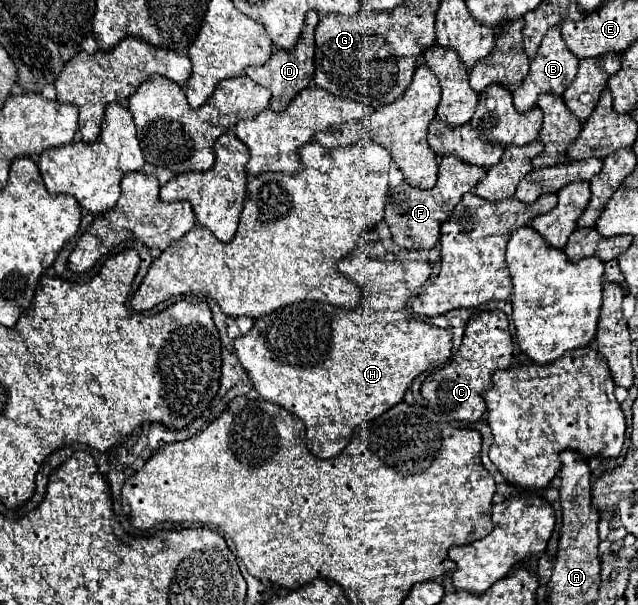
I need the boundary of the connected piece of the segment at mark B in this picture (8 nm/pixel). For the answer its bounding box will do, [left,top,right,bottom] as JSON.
[514,27,578,113]

